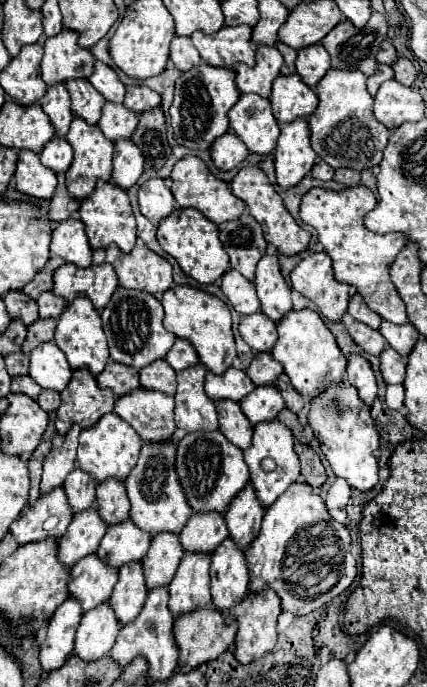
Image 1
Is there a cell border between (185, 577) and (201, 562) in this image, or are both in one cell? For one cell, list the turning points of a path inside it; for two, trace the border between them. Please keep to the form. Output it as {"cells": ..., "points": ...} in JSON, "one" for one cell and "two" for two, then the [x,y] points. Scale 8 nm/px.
{"cells":"one","points":[[192,560]]}

